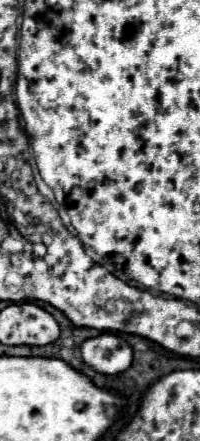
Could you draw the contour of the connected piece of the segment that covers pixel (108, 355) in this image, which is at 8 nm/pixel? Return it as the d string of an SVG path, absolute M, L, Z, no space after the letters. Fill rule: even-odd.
M101 334L89 338L81 346L81 356L87 366L101 374L119 374L131 366L133 350L117 334Z

